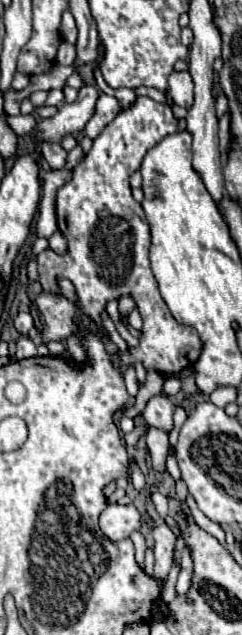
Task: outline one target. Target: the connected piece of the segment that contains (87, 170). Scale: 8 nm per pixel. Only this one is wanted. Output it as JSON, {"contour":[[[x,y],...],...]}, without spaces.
{"contour":[[[138,97],[128,109],[122,109],[112,123],[108,123],[104,127],[104,131],[94,139],[94,145],[90,149],[90,153],[76,165],[72,179],[58,189],[58,197],[56,197],[56,215],[58,215],[58,229],[60,233],[68,239],[68,253],[66,257],[58,257],[52,251],[42,251],[38,255],[38,279],[42,283],[42,287],[48,293],[42,293],[36,299],[36,305],[44,317],[44,341],[60,341],[66,339],[72,331],[74,331],[74,313],[78,313],[74,309],[74,305],[70,305],[70,301],[62,301],[62,297],[58,297],[58,285],[54,285],[54,277],[58,273],[62,273],[64,277],[68,277],[74,287],[78,289],[78,297],[82,297],[82,311],[90,313],[98,323],[100,323],[100,311],[104,309],[108,299],[118,299],[126,293],[130,293],[140,309],[144,327],[142,327],[142,337],[140,337],[140,347],[130,349],[130,355],[120,353],[122,357],[122,371],[128,365],[134,365],[136,361],[142,361],[146,369],[156,369],[164,375],[170,373],[180,373],[182,369],[190,367],[200,351],[202,351],[202,341],[196,333],[194,327],[186,327],[180,325],[178,321],[174,321],[168,305],[164,303],[160,289],[158,289],[158,281],[150,269],[150,259],[148,259],[148,247],[150,247],[150,227],[146,225],[146,215],[144,209],[138,201],[134,201],[132,197],[132,189],[130,189],[130,175],[138,169],[146,149],[154,147],[166,133],[174,133],[176,131],[176,117],[172,115],[172,109],[164,103],[156,103],[148,97]]]}

